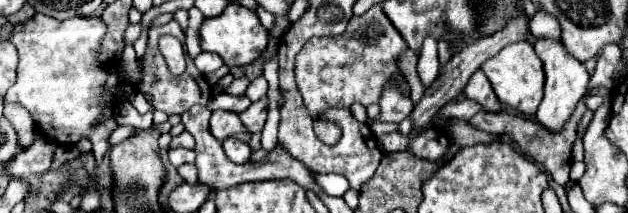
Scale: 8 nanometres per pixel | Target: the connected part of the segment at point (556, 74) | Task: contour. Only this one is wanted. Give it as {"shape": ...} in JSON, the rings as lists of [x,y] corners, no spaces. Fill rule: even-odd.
{"shape":[[[538,39],[534,43],[534,49],[538,53],[538,57],[542,59],[544,63],[544,71],[546,71],[546,89],[544,89],[544,99],[538,107],[538,113],[536,113],[536,119],[550,131],[560,131],[562,125],[570,119],[576,103],[580,101],[580,97],[586,93],[586,87],[588,87],[588,81],[590,81],[590,75],[584,67],[584,63],[580,63],[578,59],[574,59],[564,43],[560,39]]]}

